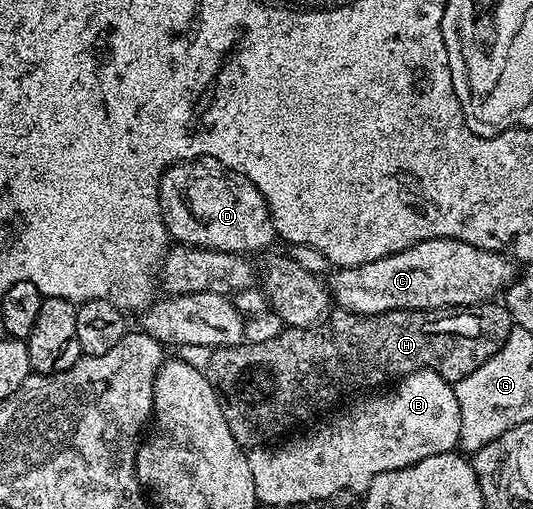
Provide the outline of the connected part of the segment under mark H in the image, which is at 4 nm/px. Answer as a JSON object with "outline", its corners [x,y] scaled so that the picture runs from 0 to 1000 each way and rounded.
{"outline":[[[940,593],[794,613],[734,609],[694,621],[625,609],[602,635],[585,637],[580,644],[537,640],[523,664],[508,664],[508,672],[454,672],[424,676],[420,684],[402,684],[390,694],[392,717],[383,717],[381,729],[411,782],[418,821],[426,821],[426,837],[433,837],[441,868],[448,868],[454,880],[465,884],[488,880],[533,859],[533,849],[548,833],[583,823],[593,809],[621,800],[653,770],[670,770],[675,762],[707,766],[732,750],[769,739],[773,731],[814,731],[844,750],[876,743],[876,735],[899,727],[899,719],[914,711],[914,703],[921,703],[940,686],[944,672],[955,662],[955,650],[964,642],[959,617]]]}

